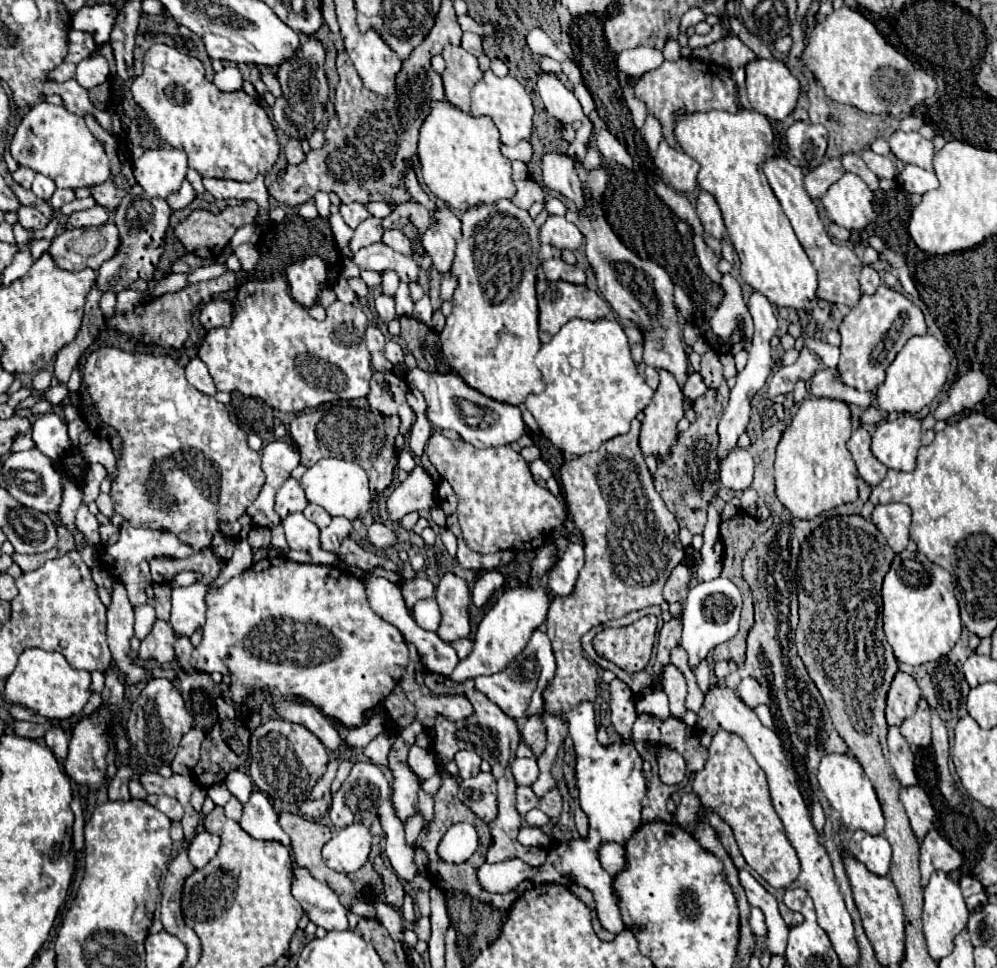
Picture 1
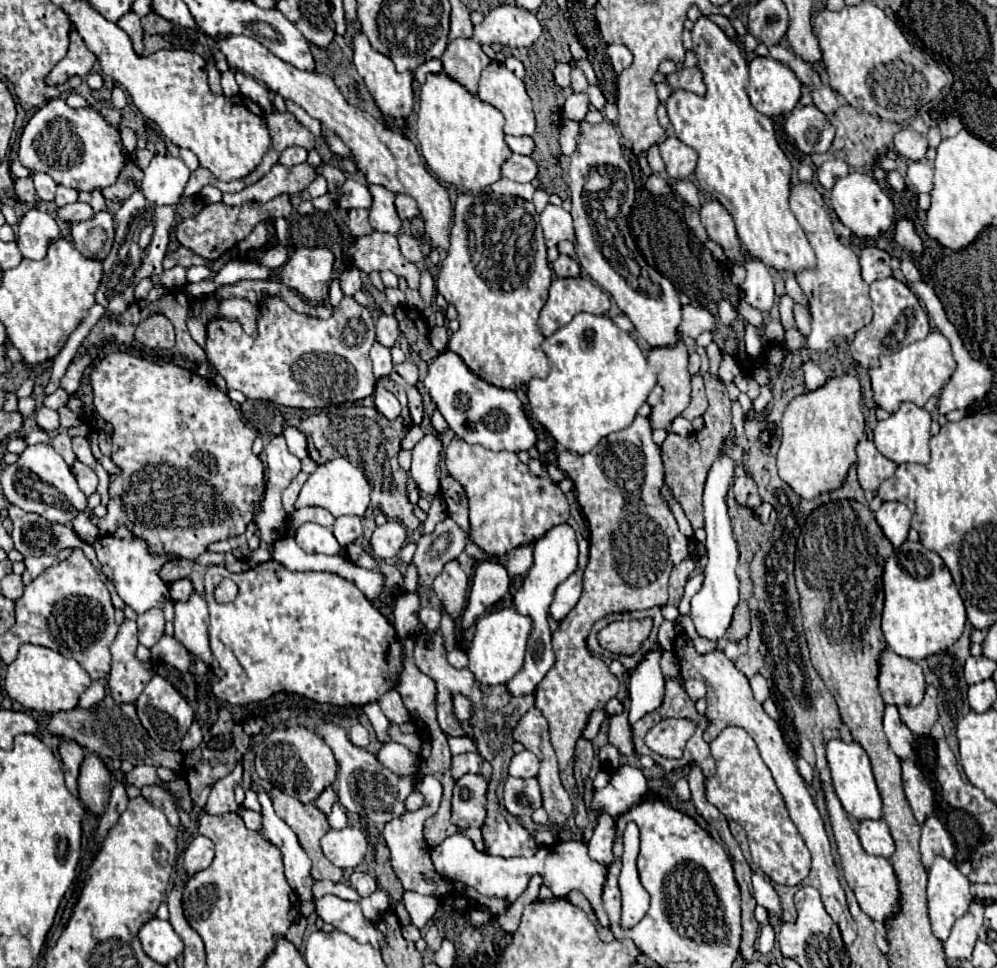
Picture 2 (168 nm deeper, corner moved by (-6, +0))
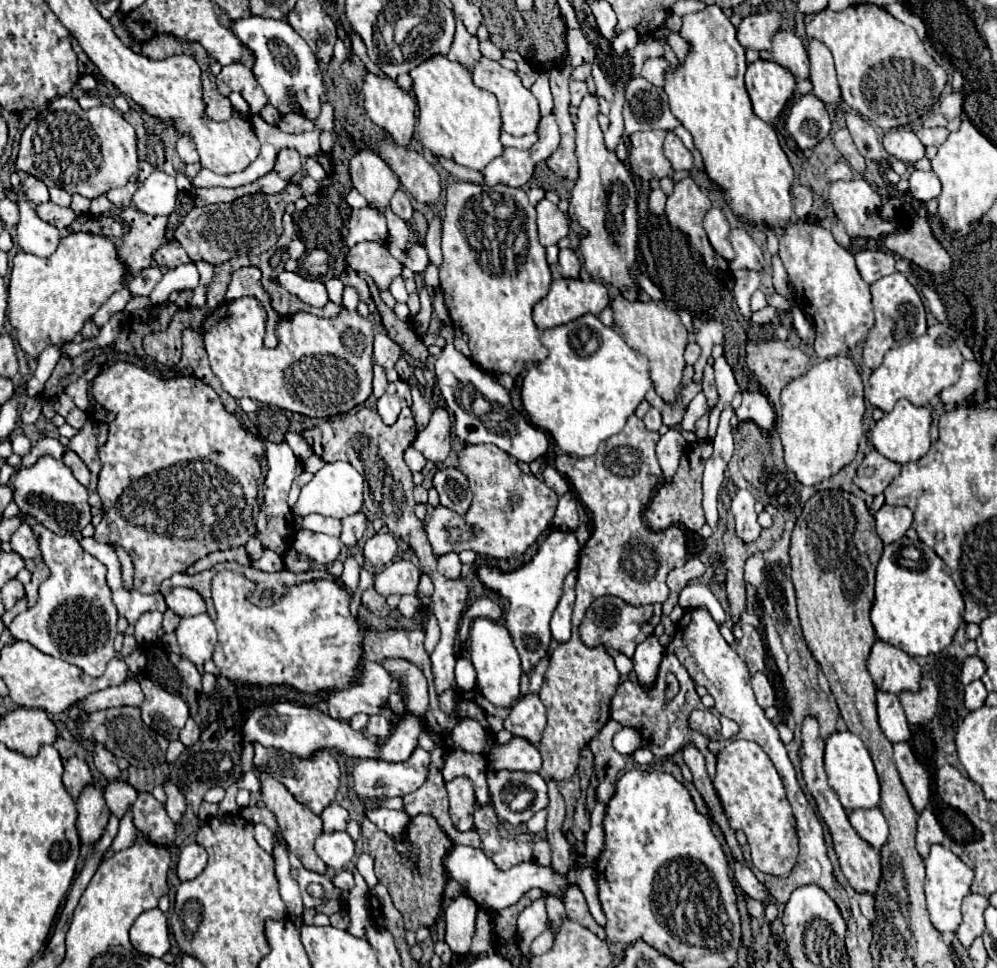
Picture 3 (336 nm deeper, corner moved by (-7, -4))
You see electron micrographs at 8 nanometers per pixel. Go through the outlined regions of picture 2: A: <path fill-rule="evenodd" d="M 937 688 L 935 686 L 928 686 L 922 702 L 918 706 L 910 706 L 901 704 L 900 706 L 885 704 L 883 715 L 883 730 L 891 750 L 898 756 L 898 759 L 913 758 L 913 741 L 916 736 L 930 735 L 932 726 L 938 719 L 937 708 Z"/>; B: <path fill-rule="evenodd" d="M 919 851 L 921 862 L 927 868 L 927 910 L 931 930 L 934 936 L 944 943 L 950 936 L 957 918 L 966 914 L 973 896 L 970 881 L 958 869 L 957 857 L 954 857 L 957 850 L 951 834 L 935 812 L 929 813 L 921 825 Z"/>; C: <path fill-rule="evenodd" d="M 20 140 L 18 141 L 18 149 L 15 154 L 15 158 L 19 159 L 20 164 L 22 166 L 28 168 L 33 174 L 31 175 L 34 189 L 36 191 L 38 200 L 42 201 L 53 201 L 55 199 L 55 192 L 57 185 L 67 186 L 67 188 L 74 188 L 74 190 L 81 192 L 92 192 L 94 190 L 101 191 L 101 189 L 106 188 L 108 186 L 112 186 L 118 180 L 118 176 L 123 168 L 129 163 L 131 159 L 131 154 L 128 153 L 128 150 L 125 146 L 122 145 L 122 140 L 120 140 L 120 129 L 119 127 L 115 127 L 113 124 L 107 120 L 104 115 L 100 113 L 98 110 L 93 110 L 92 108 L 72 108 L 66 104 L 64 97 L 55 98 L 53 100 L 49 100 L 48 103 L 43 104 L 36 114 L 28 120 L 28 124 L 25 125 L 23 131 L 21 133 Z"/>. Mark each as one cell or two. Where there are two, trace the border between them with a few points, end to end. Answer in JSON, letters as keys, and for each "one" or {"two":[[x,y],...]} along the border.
{"A":{"two":[[898,707],[897,710],[900,718],[915,736]]},"B":{"two":[[955,861],[943,855],[938,855],[927,869]]},"C":{"two":[[33,173],[35,171],[44,171],[56,185]]}}

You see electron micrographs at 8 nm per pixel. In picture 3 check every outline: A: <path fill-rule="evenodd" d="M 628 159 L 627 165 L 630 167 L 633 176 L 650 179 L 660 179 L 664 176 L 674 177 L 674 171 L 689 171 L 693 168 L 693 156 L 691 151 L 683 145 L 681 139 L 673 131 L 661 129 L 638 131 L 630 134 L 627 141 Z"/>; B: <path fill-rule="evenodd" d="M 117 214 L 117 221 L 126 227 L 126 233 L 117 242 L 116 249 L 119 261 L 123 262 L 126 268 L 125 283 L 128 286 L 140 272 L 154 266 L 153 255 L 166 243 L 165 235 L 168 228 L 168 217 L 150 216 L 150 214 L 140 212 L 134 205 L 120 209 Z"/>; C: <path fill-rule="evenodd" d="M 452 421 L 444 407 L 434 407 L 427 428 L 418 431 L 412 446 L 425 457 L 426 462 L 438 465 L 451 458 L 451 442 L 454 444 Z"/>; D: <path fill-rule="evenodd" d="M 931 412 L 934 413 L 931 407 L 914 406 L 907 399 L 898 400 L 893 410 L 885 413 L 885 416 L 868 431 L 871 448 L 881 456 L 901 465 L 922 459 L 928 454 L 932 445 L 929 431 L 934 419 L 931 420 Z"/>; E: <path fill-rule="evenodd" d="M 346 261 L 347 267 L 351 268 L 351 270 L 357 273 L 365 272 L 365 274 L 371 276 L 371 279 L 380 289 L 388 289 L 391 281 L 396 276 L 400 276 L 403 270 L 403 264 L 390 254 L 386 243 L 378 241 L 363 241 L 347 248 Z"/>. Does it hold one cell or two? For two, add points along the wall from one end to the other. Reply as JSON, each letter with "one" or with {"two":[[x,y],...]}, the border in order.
{"A":{"two":[[668,131],[663,140],[662,154],[673,171]]},"B":"one","C":"one","D":"one","E":"one"}

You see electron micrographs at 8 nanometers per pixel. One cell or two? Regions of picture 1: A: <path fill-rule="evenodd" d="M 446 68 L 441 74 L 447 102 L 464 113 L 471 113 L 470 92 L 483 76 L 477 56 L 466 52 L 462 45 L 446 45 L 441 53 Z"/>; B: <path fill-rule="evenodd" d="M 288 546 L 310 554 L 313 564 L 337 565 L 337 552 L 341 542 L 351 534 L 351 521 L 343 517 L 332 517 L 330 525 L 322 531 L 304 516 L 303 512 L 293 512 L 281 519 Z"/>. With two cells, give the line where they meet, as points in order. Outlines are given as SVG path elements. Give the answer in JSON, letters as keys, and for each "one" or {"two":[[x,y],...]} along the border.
{"A":"one","B":{"two":[[320,531],[318,537],[320,546],[324,550],[336,555]]}}

